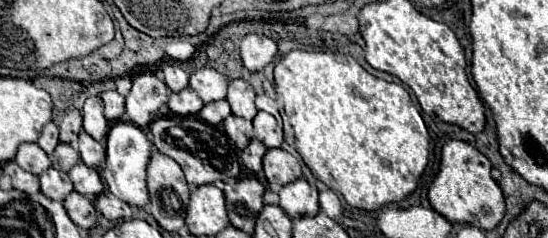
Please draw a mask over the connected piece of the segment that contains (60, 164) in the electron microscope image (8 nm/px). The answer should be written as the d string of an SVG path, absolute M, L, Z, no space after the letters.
M58 143L56 151L50 156L52 160L52 166L60 171L70 171L78 161L80 161L80 155L78 151L74 151L70 145L66 143Z

